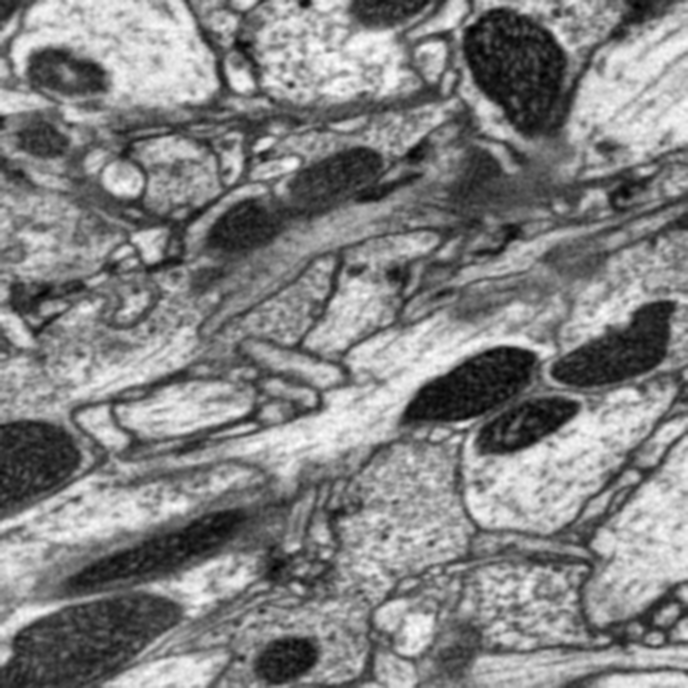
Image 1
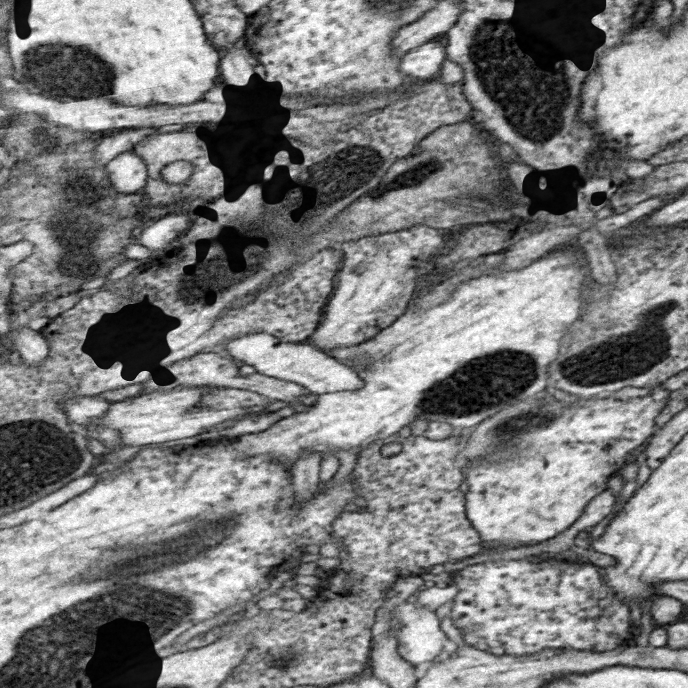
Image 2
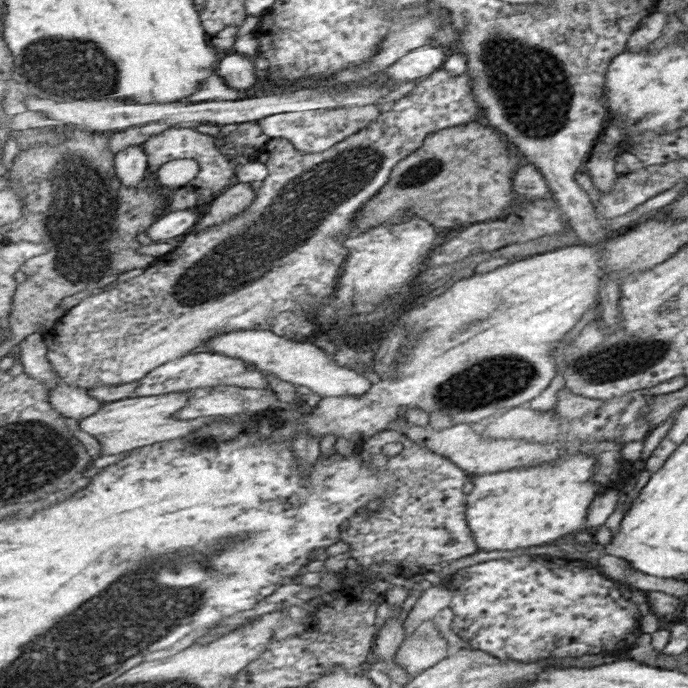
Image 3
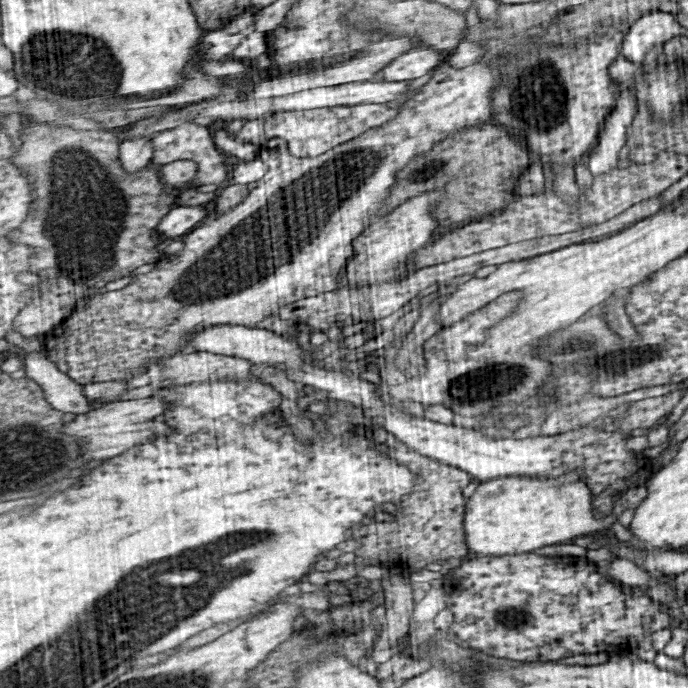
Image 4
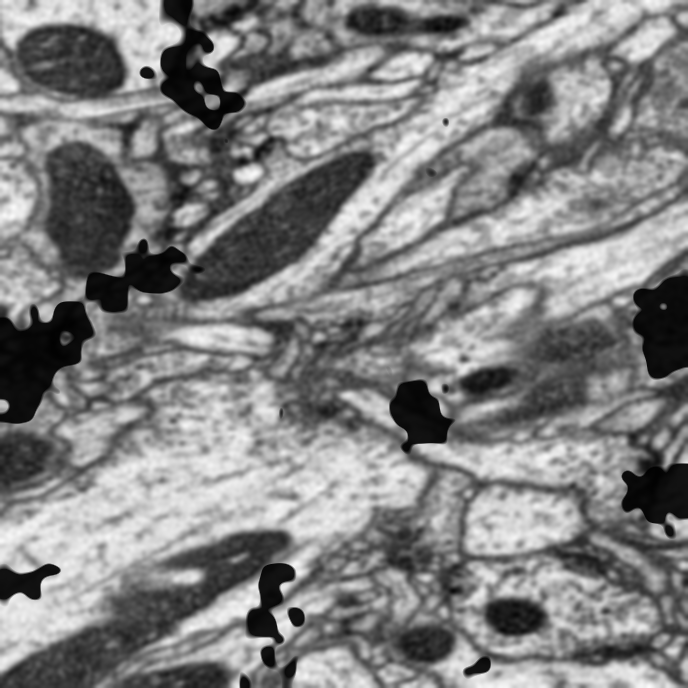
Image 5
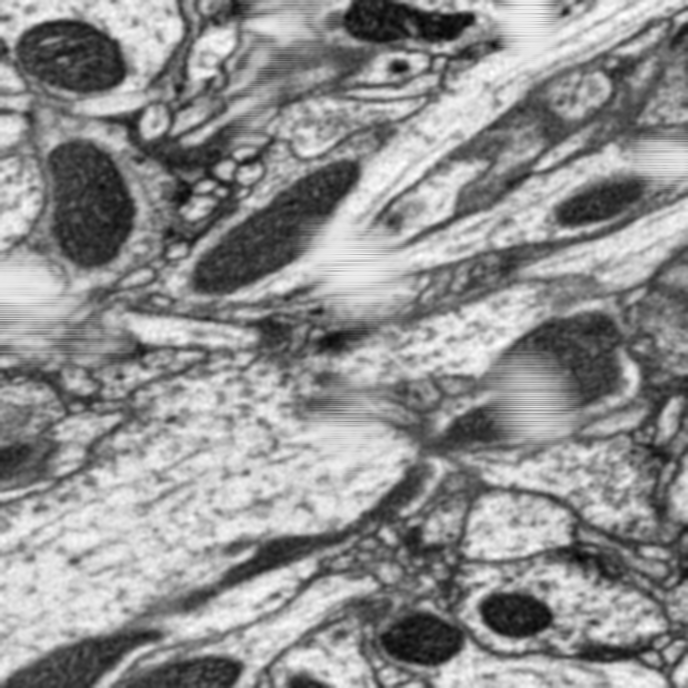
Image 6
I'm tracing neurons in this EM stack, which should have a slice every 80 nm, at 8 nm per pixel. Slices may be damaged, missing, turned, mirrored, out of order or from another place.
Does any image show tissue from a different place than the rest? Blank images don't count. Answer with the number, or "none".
none

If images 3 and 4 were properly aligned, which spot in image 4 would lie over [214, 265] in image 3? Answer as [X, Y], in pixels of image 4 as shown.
[214, 265]

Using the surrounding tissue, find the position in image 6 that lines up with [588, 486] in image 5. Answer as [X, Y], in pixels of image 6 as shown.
[588, 486]

